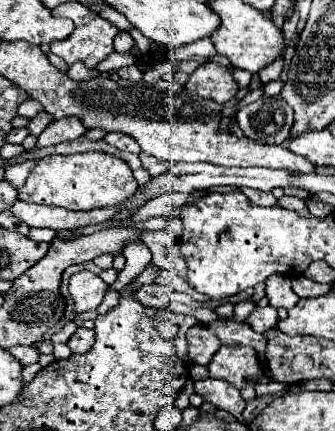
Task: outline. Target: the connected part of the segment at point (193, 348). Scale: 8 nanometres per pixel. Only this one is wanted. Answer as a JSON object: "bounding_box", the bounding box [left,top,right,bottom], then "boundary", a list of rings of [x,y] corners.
{"bounding_box":[186,323,222,365],"boundary":[[[196,323],[194,327],[190,327],[186,333],[186,341],[188,341],[188,357],[196,365],[208,365],[212,355],[222,345],[218,337],[208,331],[206,323]]]}

